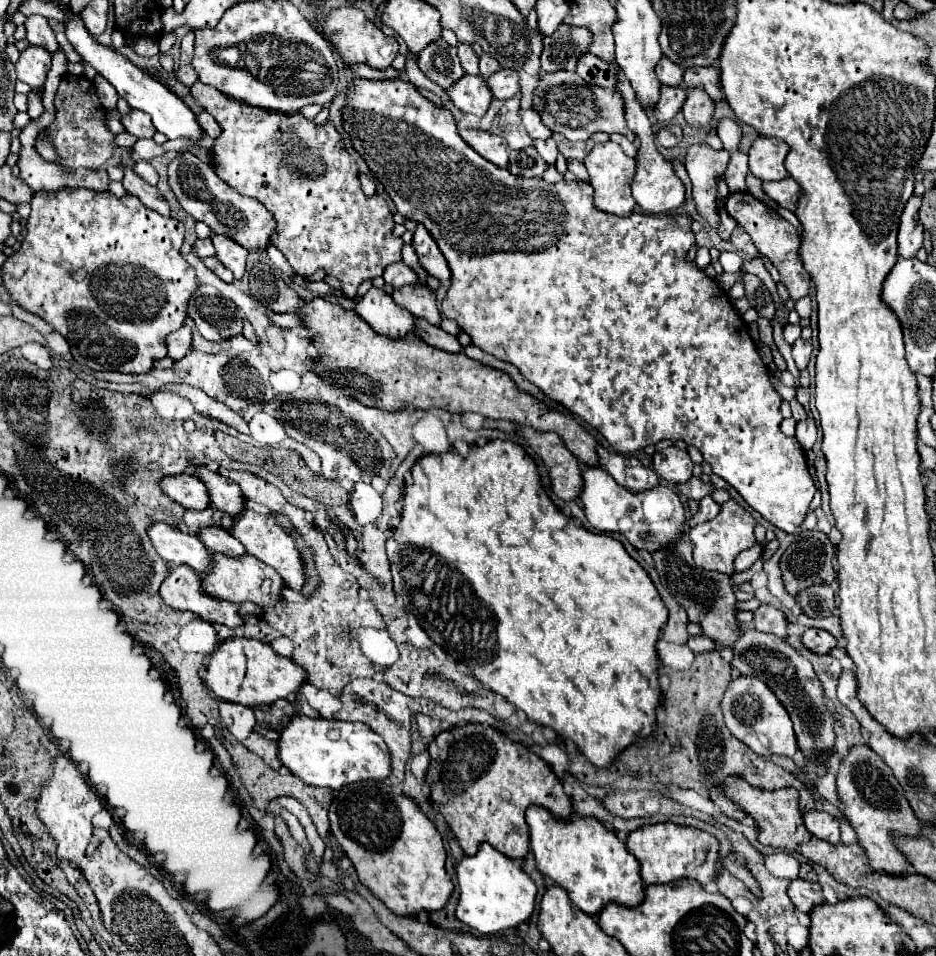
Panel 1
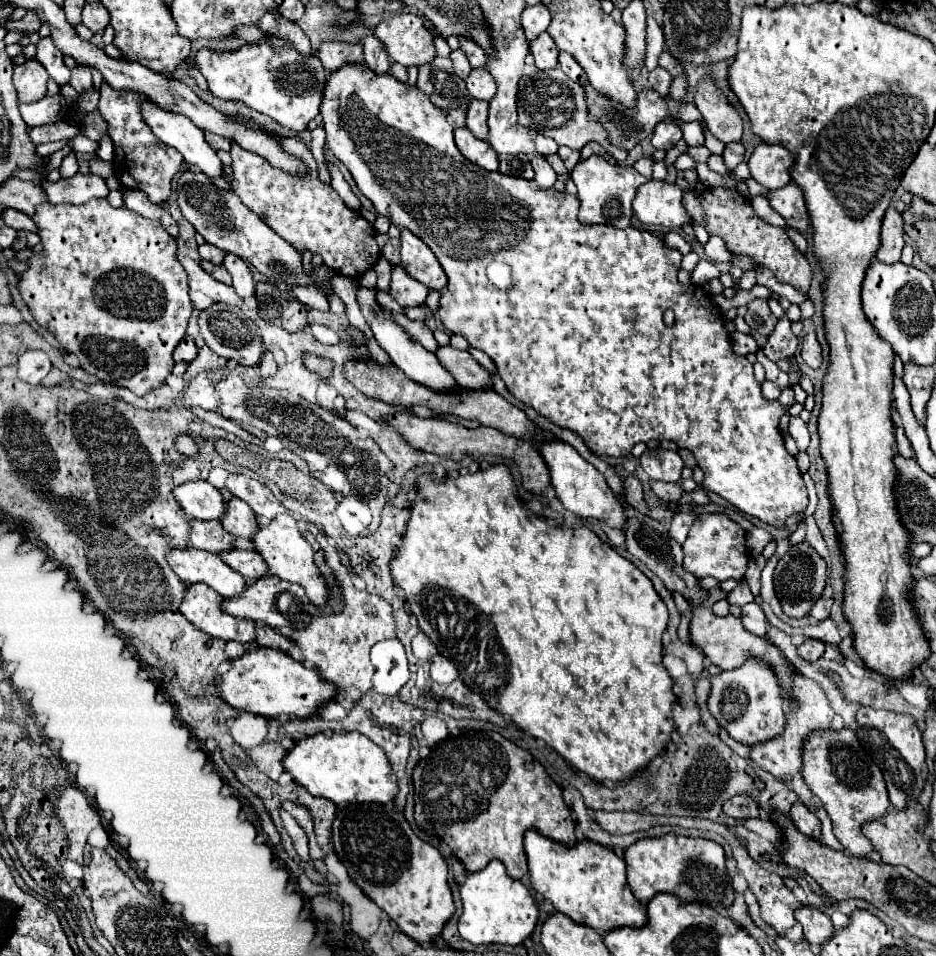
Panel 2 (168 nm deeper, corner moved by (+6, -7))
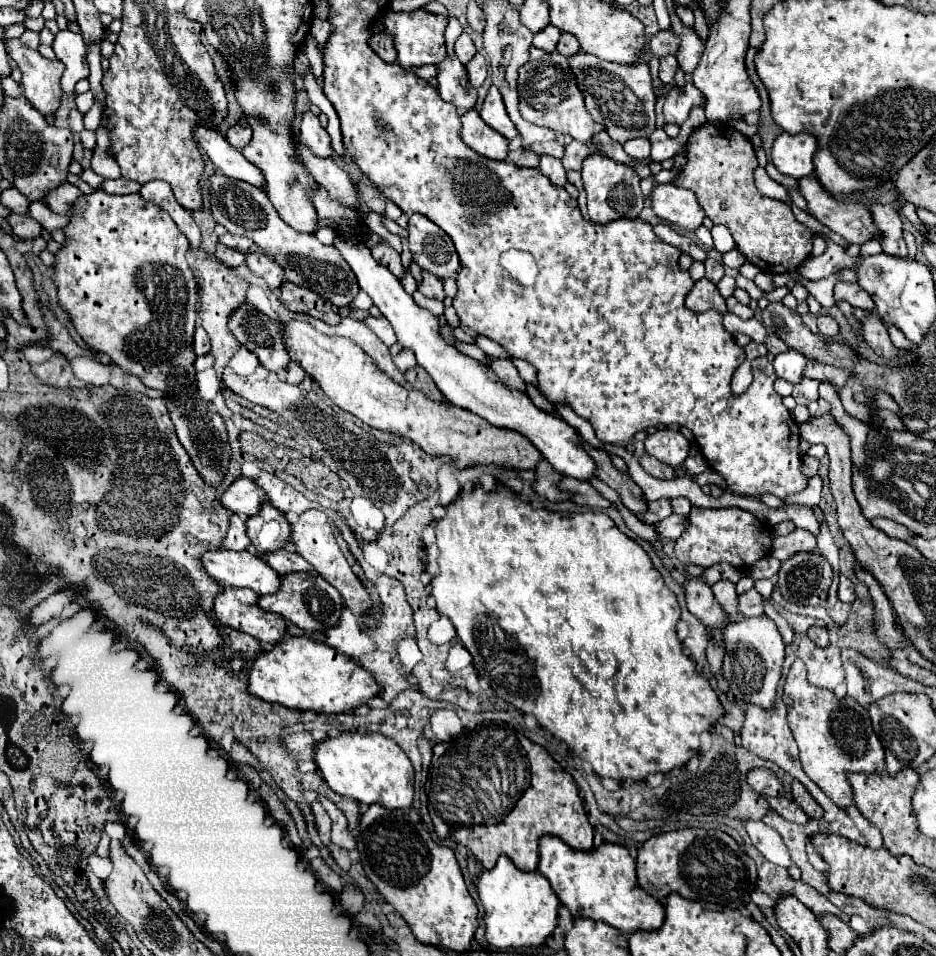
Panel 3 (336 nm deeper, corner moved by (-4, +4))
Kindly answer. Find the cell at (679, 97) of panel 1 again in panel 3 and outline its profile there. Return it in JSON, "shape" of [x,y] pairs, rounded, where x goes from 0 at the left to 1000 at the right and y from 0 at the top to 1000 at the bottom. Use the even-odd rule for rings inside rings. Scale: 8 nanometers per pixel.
{"shape":[[[616,54],[606,61],[616,90],[625,103],[627,117],[636,128],[644,128],[649,140],[661,149],[668,151],[674,144],[693,144],[700,136],[700,98],[696,92],[696,79],[693,69],[689,65],[676,65],[676,67],[659,67],[640,63],[631,56]]]}

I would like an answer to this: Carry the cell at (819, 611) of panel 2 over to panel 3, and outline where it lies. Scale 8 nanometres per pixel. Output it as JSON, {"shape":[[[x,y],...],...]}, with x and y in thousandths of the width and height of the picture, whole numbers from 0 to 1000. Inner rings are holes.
{"shape":[[[899,603],[899,609],[896,609],[896,626],[901,630],[907,630],[907,632],[913,628],[913,613],[911,613],[911,609],[905,603]]]}

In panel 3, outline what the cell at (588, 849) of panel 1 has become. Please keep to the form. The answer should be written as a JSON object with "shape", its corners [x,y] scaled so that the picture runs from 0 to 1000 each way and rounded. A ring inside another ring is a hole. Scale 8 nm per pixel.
{"shape":[[[580,874],[576,879],[574,910],[589,923],[595,939],[608,950],[612,960],[640,962],[670,977],[704,973],[708,969],[710,952],[683,927],[678,916],[678,900],[666,885],[642,883],[640,887],[616,891],[593,874]]]}

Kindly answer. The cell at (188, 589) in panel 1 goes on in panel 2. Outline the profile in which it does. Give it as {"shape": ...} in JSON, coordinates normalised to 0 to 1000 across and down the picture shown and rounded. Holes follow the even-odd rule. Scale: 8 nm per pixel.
{"shape":[[[219,610],[200,612],[191,639],[210,658],[223,662],[225,666],[255,673],[268,673],[272,668],[272,652],[236,641],[236,622]]]}

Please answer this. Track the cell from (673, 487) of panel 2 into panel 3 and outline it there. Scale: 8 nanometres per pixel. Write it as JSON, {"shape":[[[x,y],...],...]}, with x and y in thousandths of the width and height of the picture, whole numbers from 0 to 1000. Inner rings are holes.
{"shape":[[[687,475],[687,477],[683,479],[683,485],[687,487],[687,492],[689,492],[689,494],[693,494],[693,496],[696,496],[696,498],[700,498],[700,500],[717,502],[717,500],[721,498],[721,492],[719,492],[717,487],[713,487],[713,485],[704,483],[704,481],[702,481],[702,479],[698,479],[696,475]]]}

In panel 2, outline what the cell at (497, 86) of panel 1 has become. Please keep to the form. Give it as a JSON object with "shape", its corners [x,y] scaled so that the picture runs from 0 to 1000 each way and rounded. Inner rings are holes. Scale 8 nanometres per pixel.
{"shape":[[[505,72],[503,78],[497,83],[497,87],[499,87],[499,97],[505,104],[525,106],[531,97],[531,87],[520,72]]]}

